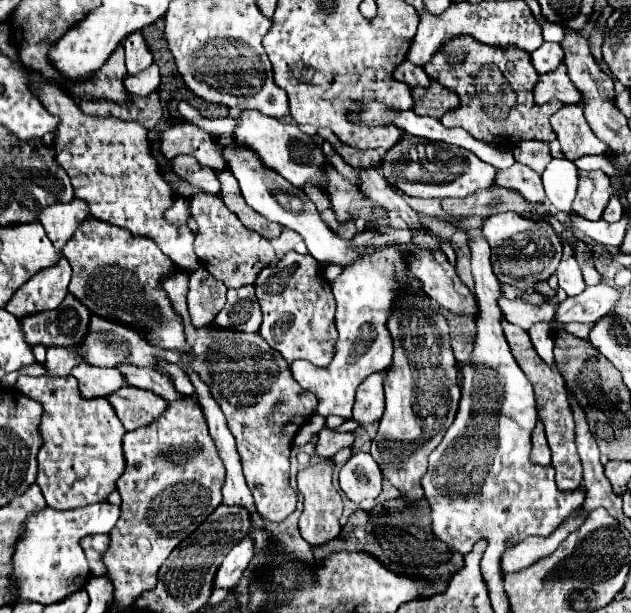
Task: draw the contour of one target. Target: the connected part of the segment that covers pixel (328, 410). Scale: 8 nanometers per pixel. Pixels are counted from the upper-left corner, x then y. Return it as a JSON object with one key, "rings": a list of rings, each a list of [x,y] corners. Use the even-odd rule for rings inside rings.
{"rings":[[[230,145],[226,147],[224,157],[228,161],[228,169],[240,183],[246,203],[254,211],[264,215],[268,221],[276,221],[282,227],[298,231],[308,247],[308,253],[318,263],[334,263],[342,267],[340,277],[332,283],[332,293],[336,299],[336,329],[340,333],[332,363],[320,369],[312,363],[294,361],[290,369],[294,379],[306,391],[312,391],[318,397],[318,415],[340,415],[344,419],[350,419],[356,387],[368,375],[388,369],[392,365],[394,347],[392,335],[388,333],[388,317],[392,317],[400,293],[422,293],[420,281],[408,275],[408,261],[412,259],[412,255],[400,245],[378,247],[374,251],[358,253],[352,245],[354,239],[346,239],[332,231],[322,221],[316,205],[308,199],[308,195],[302,189],[288,185],[288,181],[284,181],[284,177],[280,177],[272,169],[266,169],[252,151]]]}

